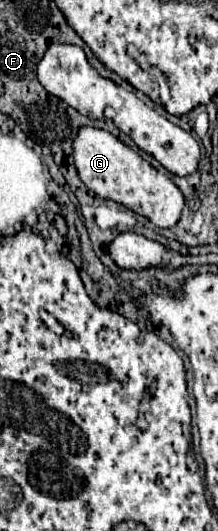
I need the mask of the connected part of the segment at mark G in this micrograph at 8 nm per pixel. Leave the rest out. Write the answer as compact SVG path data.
M88 126L80 128L74 140L74 162L80 180L100 198L114 200L130 208L132 212L148 218L160 228L172 228L180 220L184 210L184 196L178 186L110 132Z

